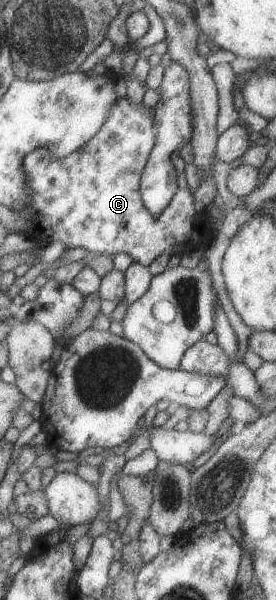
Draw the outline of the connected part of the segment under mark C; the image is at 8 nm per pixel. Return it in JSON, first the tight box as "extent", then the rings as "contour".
{"extent":[22,93,205,267],"contour":[[[120,93],[99,131],[77,151],[60,160],[53,160],[50,151],[42,147],[28,151],[23,156],[22,166],[28,177],[32,196],[25,207],[30,214],[28,229],[23,234],[29,234],[43,245],[59,240],[66,245],[66,249],[83,247],[88,254],[105,253],[113,256],[115,253],[125,253],[132,261],[137,261],[144,267],[148,267],[163,251],[180,249],[185,243],[203,243],[205,227],[193,208],[192,193],[187,188],[183,173],[185,164],[177,152],[169,155],[177,183],[171,201],[156,216],[151,215],[143,205],[139,193],[140,177],[154,144],[153,116],[152,108],[142,103],[130,104]]]}

